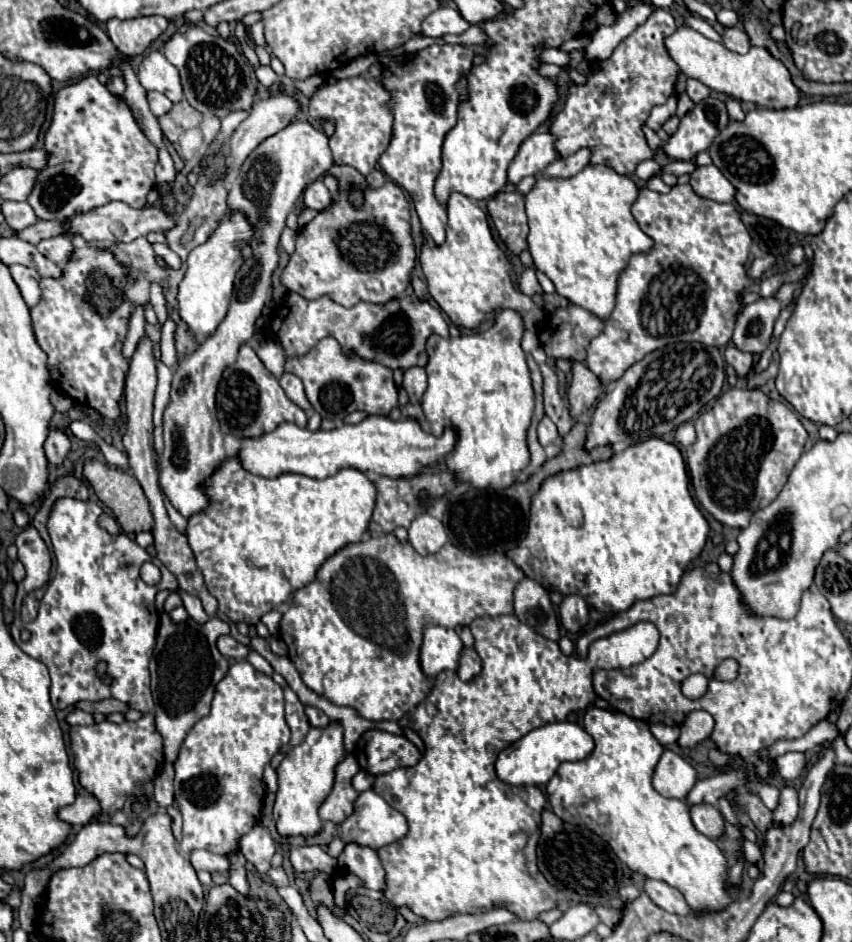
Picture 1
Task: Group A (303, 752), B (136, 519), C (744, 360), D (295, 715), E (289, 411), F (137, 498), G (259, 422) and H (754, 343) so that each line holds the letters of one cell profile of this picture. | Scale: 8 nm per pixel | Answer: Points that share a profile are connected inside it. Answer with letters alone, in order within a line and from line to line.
A
B F
C
D
E G
H

